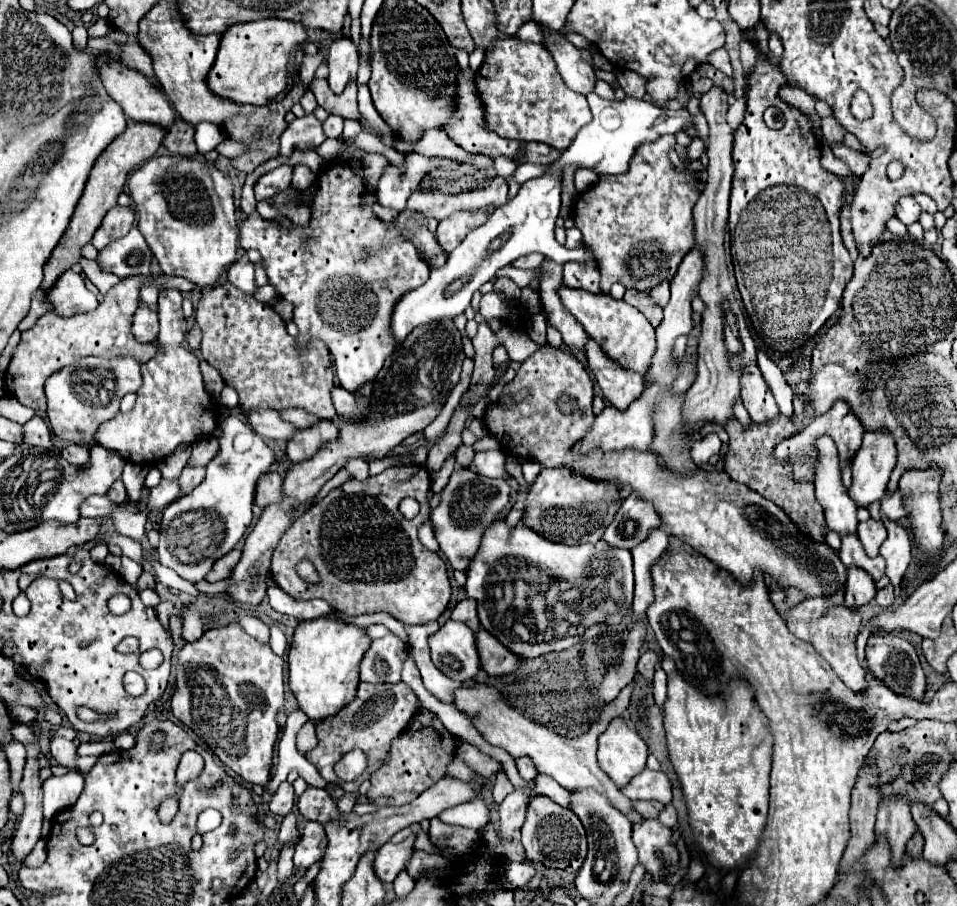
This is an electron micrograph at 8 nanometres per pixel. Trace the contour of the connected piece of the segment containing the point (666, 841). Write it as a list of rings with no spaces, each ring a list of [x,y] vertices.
[[[644,819],[640,825],[634,825],[632,839],[638,849],[640,863],[646,867],[646,873],[654,877],[662,877],[664,867],[672,867],[678,861],[678,851],[670,843],[672,831],[658,819]]]

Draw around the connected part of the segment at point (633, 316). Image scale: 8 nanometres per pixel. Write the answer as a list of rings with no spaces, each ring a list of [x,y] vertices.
[[[562,285],[558,289],[558,295],[564,303],[564,307],[582,323],[584,331],[600,343],[602,351],[614,359],[616,363],[620,363],[624,369],[636,371],[642,377],[646,377],[650,365],[652,365],[652,357],[654,357],[654,349],[656,349],[656,331],[650,325],[650,321],[646,321],[646,317],[634,309],[632,305],[628,305],[626,301],[616,301],[606,293],[588,293],[582,289],[570,289],[566,285]]]

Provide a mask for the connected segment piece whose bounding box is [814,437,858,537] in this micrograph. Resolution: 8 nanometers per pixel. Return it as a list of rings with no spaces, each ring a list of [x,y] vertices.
[[[822,437],[816,441],[820,463],[816,467],[816,499],[824,509],[826,525],[830,531],[838,533],[840,537],[856,533],[858,519],[856,519],[856,505],[848,497],[846,487],[840,481],[840,465],[836,445],[830,437]]]

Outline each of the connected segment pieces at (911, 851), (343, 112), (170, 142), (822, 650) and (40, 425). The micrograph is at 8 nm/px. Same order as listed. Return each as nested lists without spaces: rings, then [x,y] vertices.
[[[916,831],[912,835],[912,839],[906,843],[906,851],[910,857],[920,857],[922,855],[922,843],[924,843],[924,837],[920,831]]]
[[[314,79],[310,85],[312,93],[316,95],[316,101],[320,107],[324,107],[328,113],[332,115],[340,115],[344,119],[360,119],[358,113],[358,105],[356,105],[356,83],[350,83],[342,95],[334,95],[328,89],[328,81],[326,79]]]
[[[176,119],[174,125],[168,129],[162,145],[174,153],[174,155],[182,155],[182,157],[196,157],[196,143],[194,143],[194,127],[188,125],[182,119]]]
[[[814,597],[814,599],[804,599],[800,605],[790,609],[790,613],[786,613],[786,623],[788,623],[788,629],[798,639],[814,645],[814,649],[834,667],[836,675],[850,689],[862,691],[866,687],[866,677],[864,677],[866,669],[858,663],[856,649],[854,649],[854,641],[856,641],[856,635],[860,633],[860,625],[862,625],[860,611],[846,609],[844,605],[830,607],[824,603],[824,599]]]
[[[32,417],[28,423],[24,423],[24,443],[38,447],[52,447],[50,427],[42,417]]]

